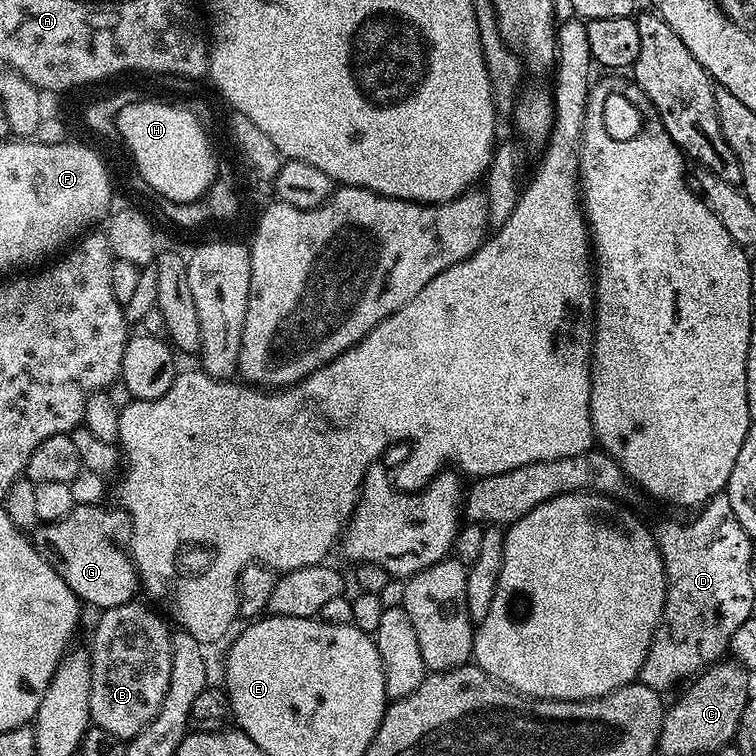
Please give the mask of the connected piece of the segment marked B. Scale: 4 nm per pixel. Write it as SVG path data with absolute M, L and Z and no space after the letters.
M136 603L105 608L99 613L90 661L92 724L125 742L136 737L158 714L168 693L172 665L169 621L146 605Z

